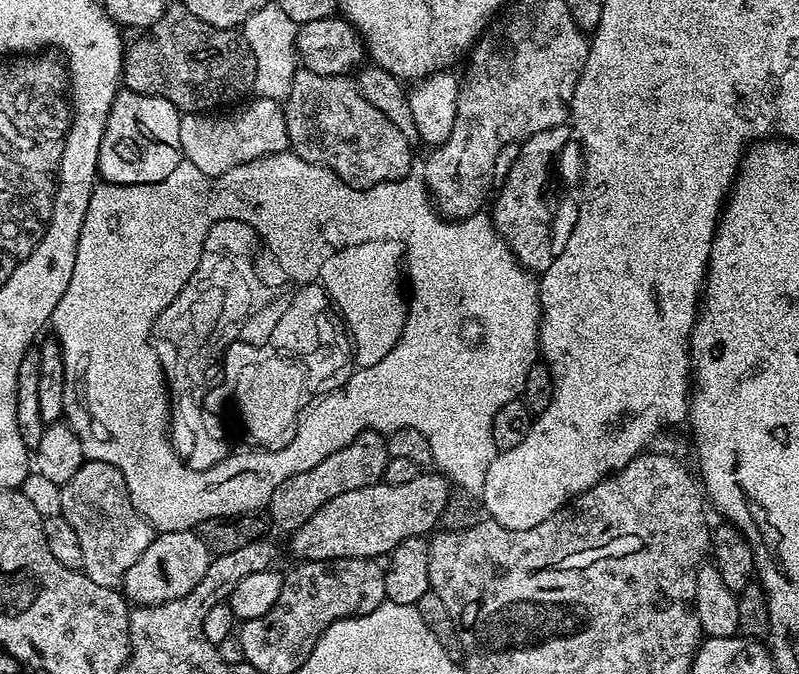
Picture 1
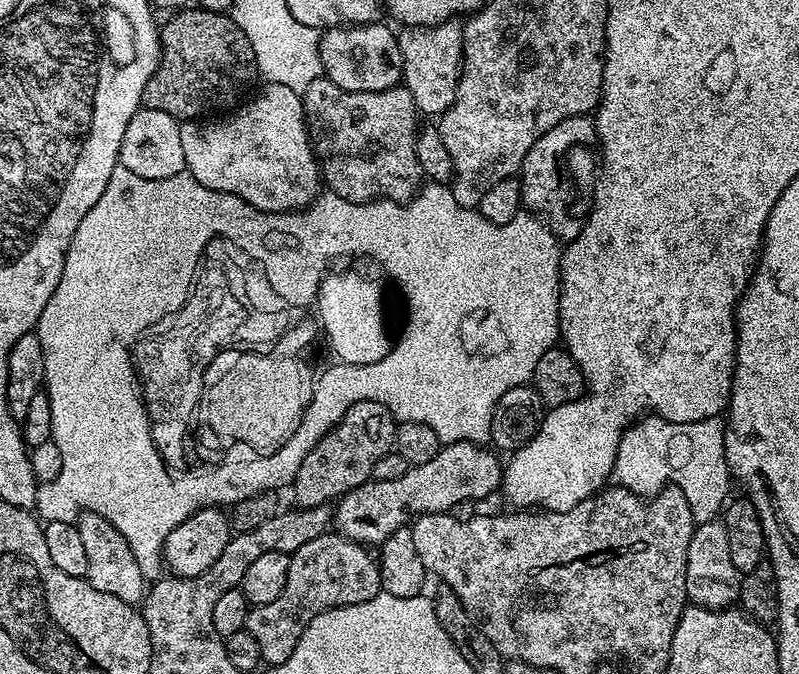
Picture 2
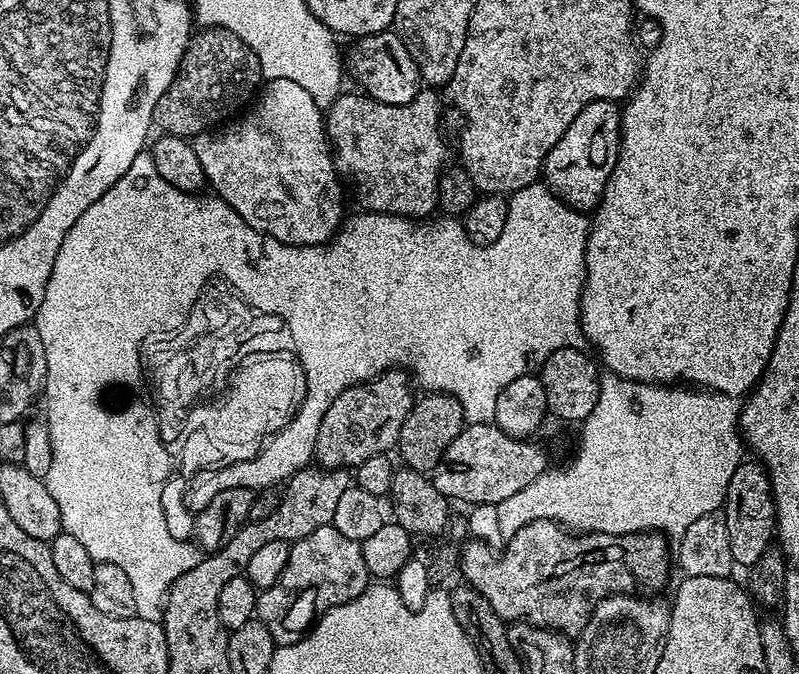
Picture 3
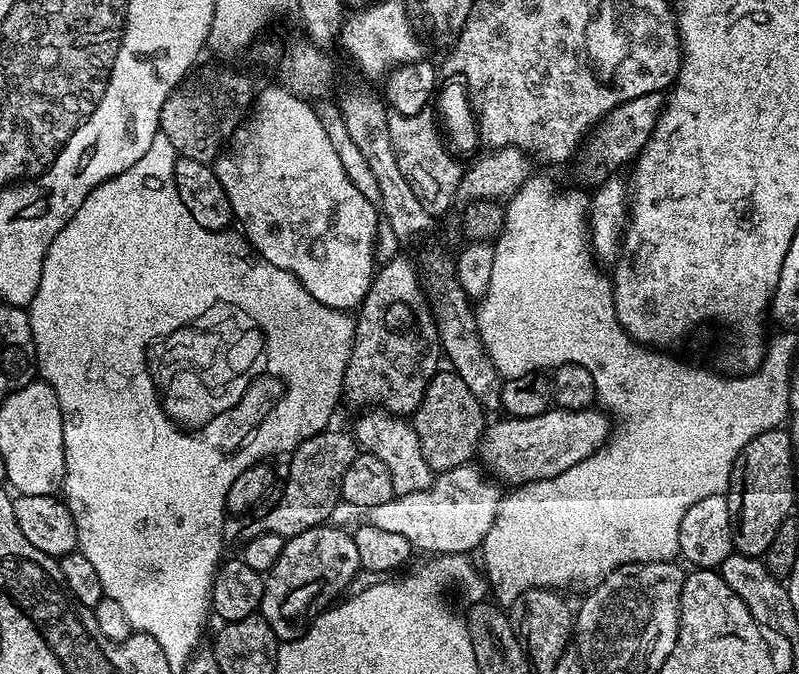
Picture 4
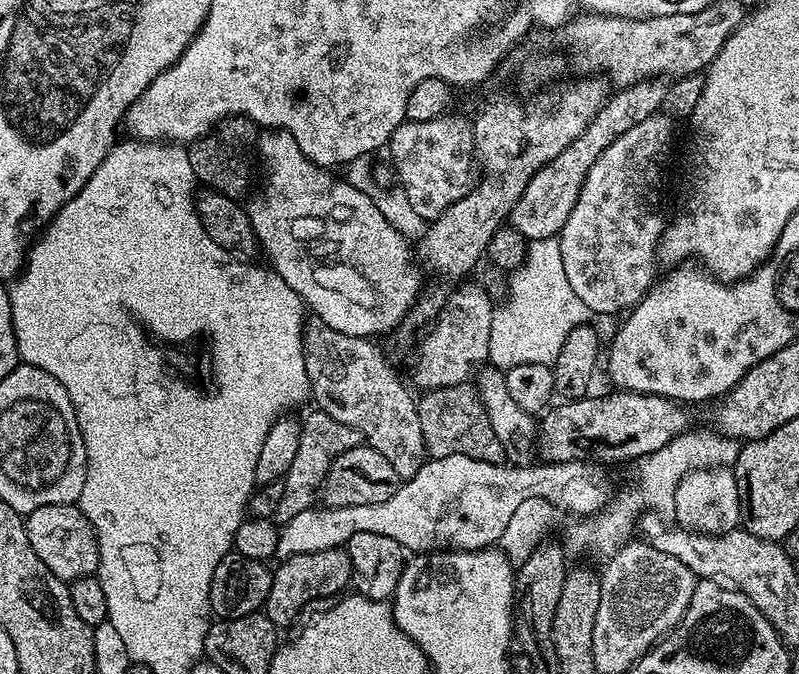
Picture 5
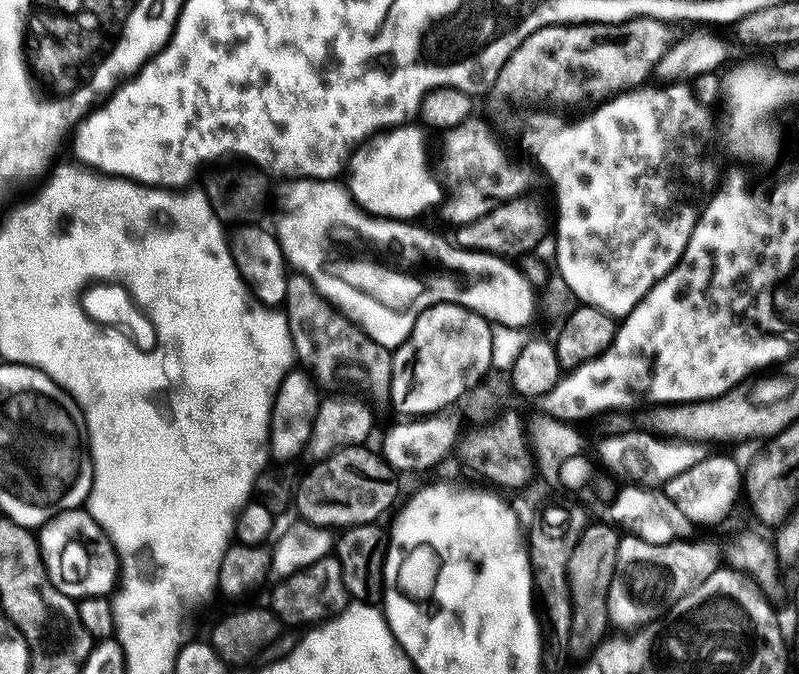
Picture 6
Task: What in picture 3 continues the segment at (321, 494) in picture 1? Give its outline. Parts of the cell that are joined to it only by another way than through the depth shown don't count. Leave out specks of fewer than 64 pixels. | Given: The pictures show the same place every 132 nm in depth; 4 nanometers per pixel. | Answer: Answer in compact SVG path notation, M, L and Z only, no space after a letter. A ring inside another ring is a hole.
M389 370L383 372L381 376L367 380L365 384L355 384L346 390L342 390L342 394L338 394L338 398L334 398L334 402L330 402L330 406L322 418L322 426L318 426L315 463L321 468L355 470L359 464L366 462L366 458L391 453L391 448L393 451L397 447L402 422L406 422L414 403L411 387L413 388L413 385L410 383L410 376L407 371Z

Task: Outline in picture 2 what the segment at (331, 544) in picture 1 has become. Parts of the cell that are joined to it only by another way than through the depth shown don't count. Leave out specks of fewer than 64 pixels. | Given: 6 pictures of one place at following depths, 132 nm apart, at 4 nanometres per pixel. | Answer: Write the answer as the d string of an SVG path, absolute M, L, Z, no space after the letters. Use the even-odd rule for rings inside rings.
M463 440L443 445L430 462L409 467L408 472L402 474L402 478L394 478L394 482L371 479L340 497L334 508L335 531L355 544L379 546L394 530L409 527L418 516L449 513L458 502L480 502L502 484L502 460L495 454L491 447Z

